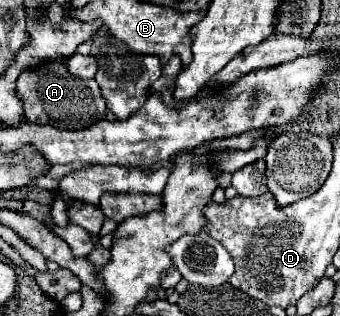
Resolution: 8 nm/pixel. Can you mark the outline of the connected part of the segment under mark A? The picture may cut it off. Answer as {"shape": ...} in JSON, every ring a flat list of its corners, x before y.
{"shape":[[55,61,51,65,43,65,37,71,29,71,19,77,19,95,25,101,25,121,53,125,59,129,85,129,93,123,101,121,107,113,105,99,101,97,95,79,75,79,69,75,65,61]]}

